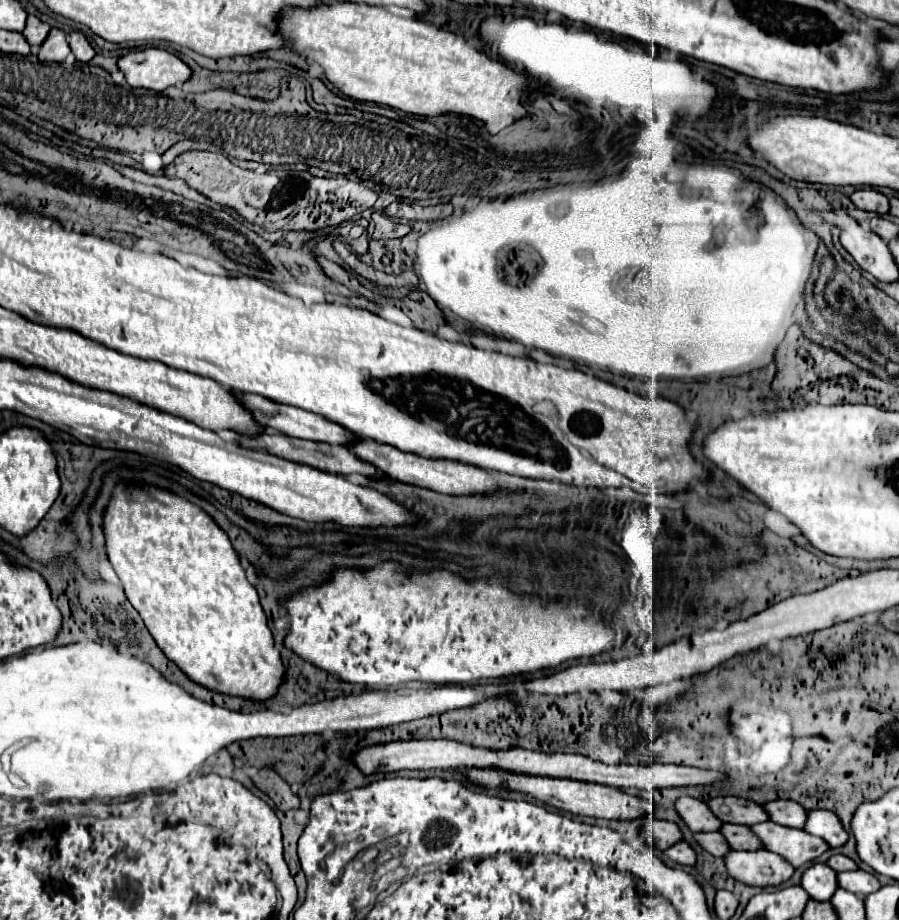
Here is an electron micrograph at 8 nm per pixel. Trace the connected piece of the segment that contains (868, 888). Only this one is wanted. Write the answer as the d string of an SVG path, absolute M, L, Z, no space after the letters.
M865 870L839 872L839 874L837 874L837 880L839 880L839 886L841 886L843 890L853 892L853 894L857 894L859 898L865 898L867 894L871 894L871 892L875 892L875 890L881 888L879 880L877 880L873 874L865 872Z

